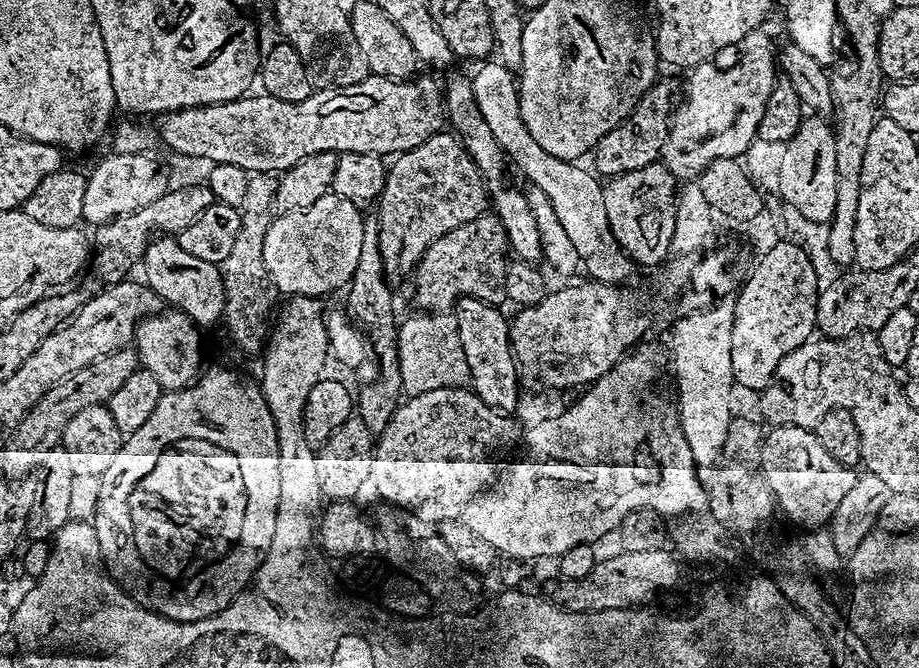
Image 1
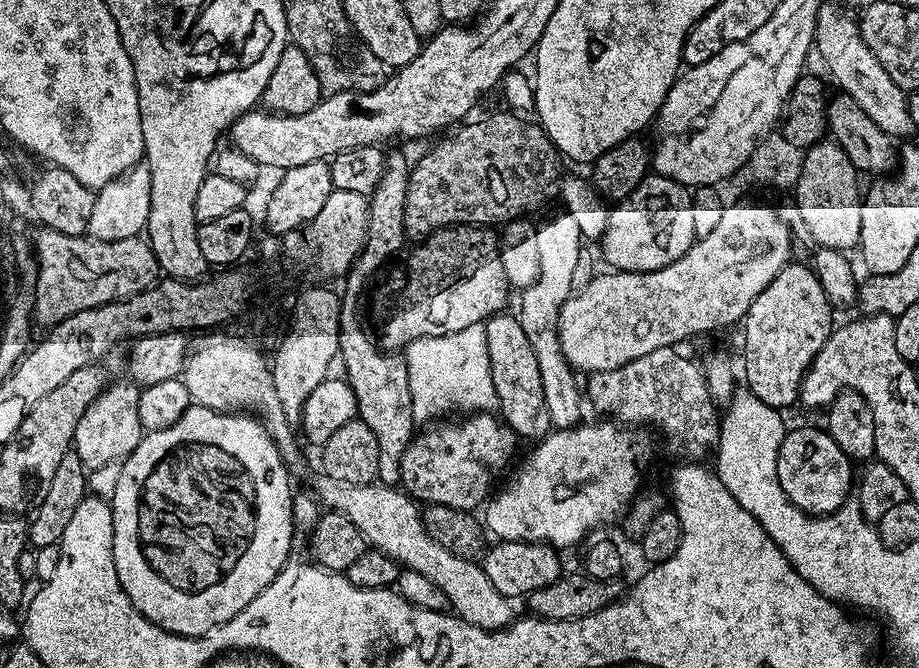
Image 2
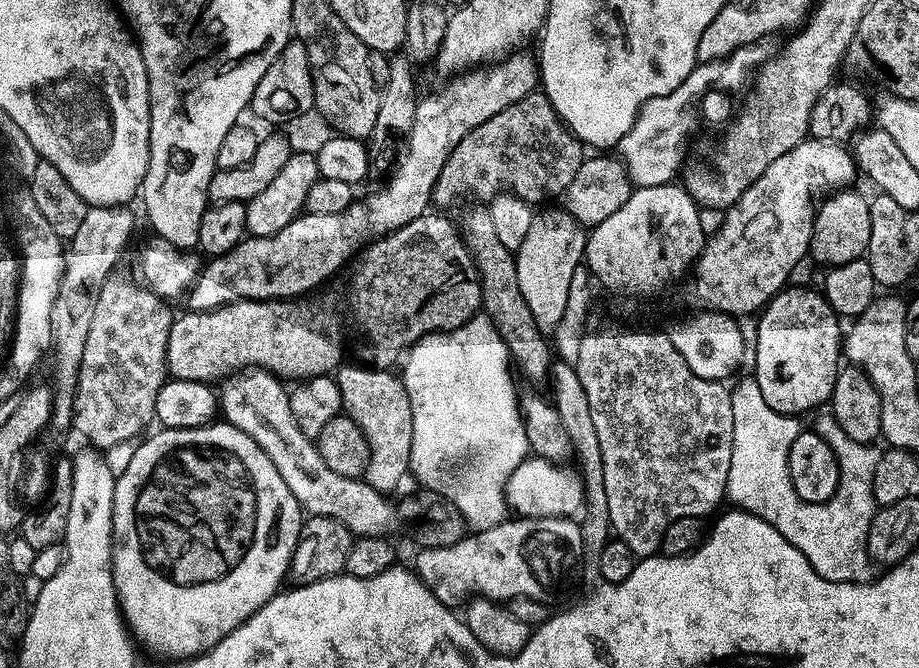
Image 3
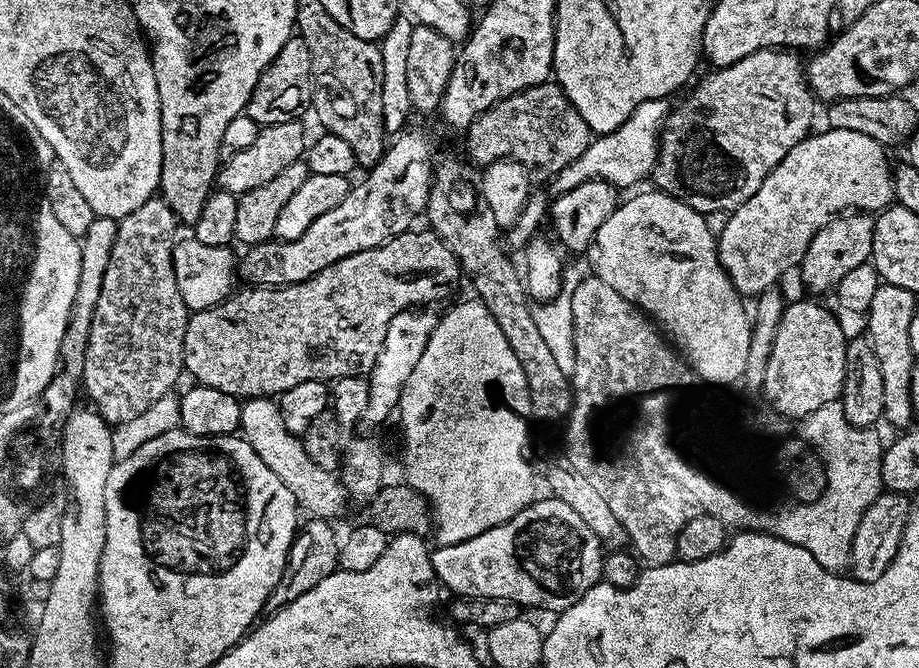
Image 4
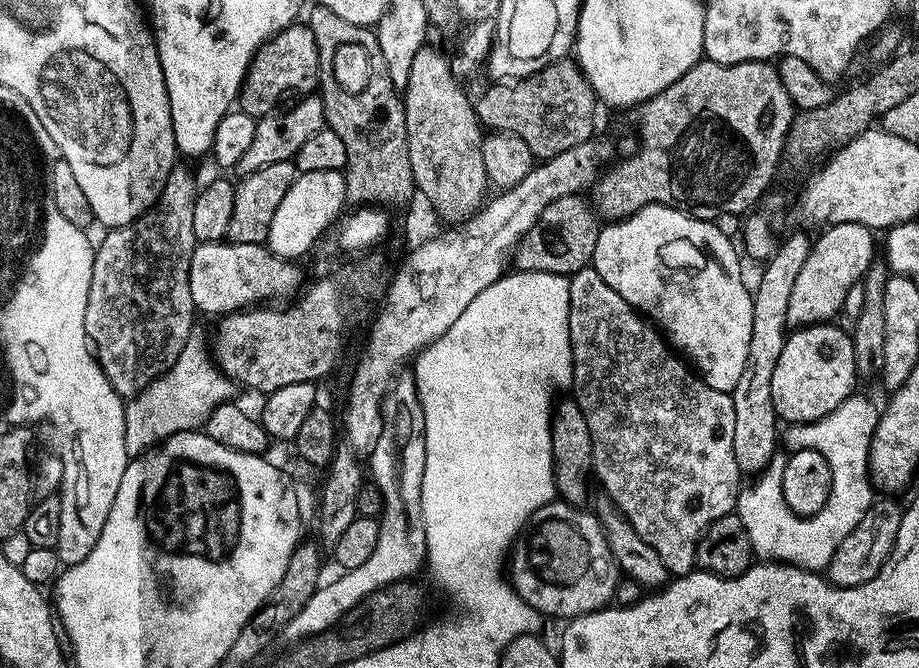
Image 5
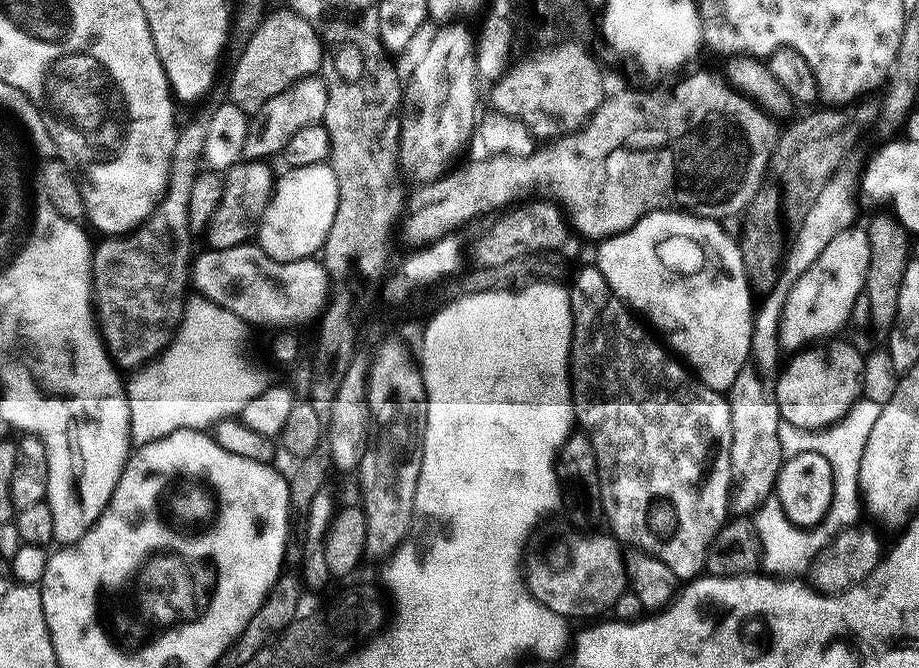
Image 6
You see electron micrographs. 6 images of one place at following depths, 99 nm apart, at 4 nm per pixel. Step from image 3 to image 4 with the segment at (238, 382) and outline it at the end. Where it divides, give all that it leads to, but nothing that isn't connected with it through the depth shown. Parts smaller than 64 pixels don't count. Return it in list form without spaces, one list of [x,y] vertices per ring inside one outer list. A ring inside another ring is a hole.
[[[249,397],[243,401],[240,410],[240,432],[243,439],[251,446],[255,453],[262,458],[262,462],[270,467],[286,483],[288,492],[294,494],[296,501],[301,507],[310,512],[308,513],[315,519],[334,520],[334,517],[340,515],[345,506],[348,506],[348,492],[345,490],[341,479],[333,472],[323,470],[316,462],[306,453],[303,441],[286,429],[285,422],[282,420],[279,403],[271,397]]]

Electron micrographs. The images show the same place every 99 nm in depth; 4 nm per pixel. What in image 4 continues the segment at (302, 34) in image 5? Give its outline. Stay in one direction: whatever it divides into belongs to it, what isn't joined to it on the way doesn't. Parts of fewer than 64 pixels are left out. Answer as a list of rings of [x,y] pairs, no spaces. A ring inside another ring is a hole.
[[[294,34],[278,50],[276,57],[262,70],[258,82],[248,99],[246,114],[254,118],[254,122],[261,126],[265,124],[277,124],[278,122],[290,122],[303,117],[304,111],[309,111],[312,102],[312,63],[310,62],[310,50],[306,42],[298,34]]]

